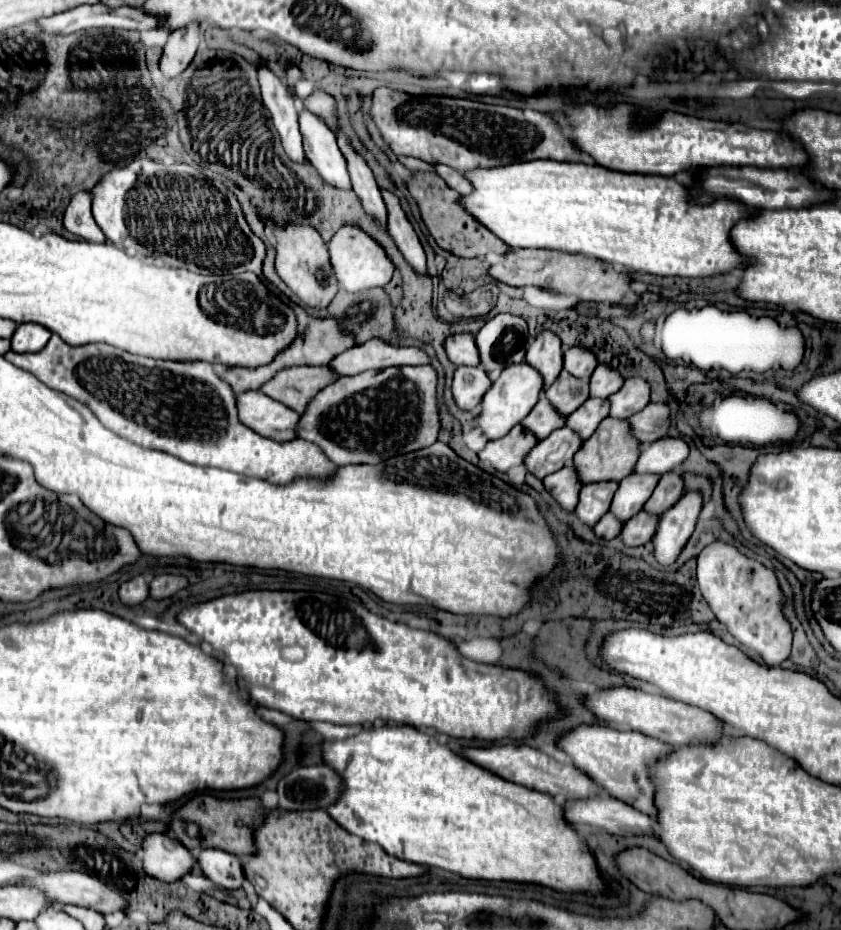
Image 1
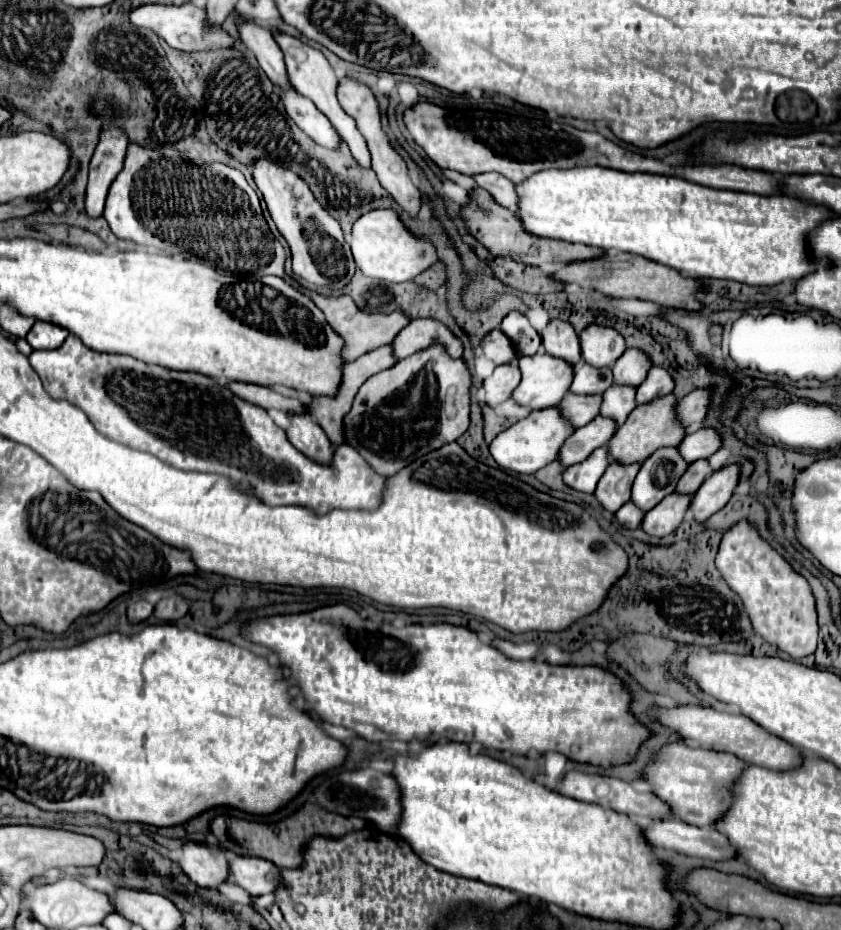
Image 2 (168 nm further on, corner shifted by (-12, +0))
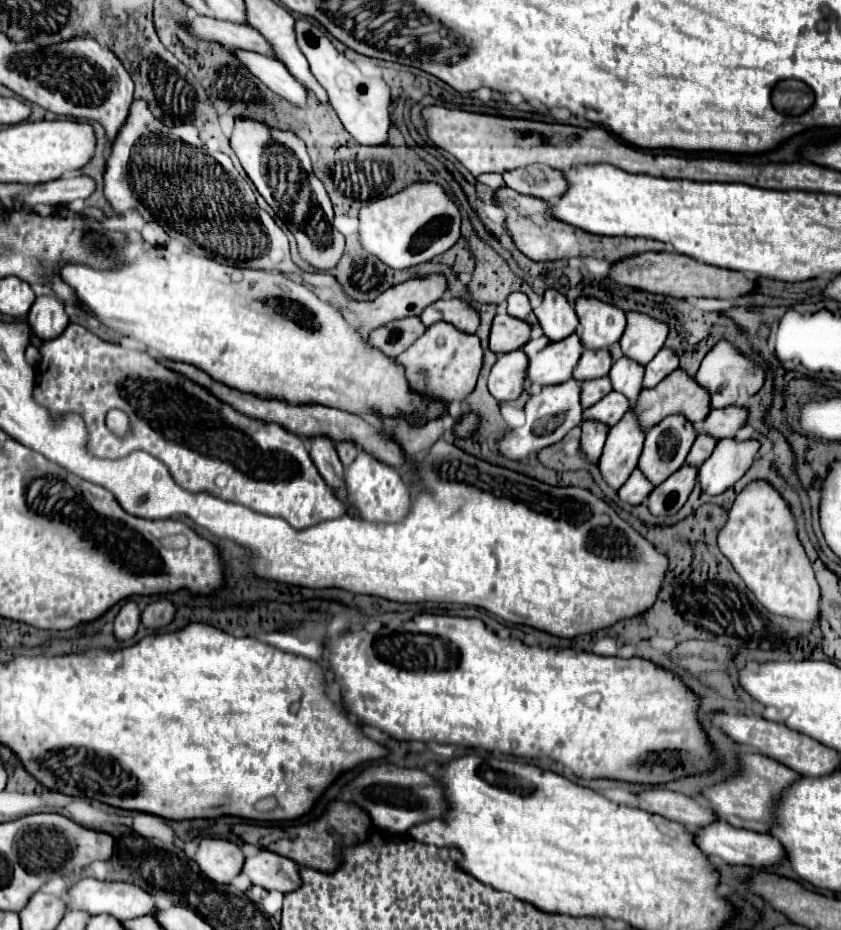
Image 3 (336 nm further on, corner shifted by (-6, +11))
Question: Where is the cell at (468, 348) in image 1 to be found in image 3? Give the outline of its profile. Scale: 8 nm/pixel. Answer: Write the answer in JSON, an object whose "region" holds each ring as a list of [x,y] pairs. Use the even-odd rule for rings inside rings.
{"region":[[[500,312],[494,316],[490,330],[490,350],[496,354],[522,348],[530,340],[530,326],[518,318]]]}

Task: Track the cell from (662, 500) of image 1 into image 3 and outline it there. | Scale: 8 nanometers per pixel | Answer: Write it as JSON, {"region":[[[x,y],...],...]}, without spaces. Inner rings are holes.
{"region":[[[698,436],[696,442],[694,442],[694,446],[692,446],[692,450],[690,450],[690,454],[688,454],[688,458],[686,458],[686,464],[688,466],[696,466],[696,468],[702,466],[704,460],[710,458],[714,446],[716,446],[714,438],[710,438],[710,436]]]}

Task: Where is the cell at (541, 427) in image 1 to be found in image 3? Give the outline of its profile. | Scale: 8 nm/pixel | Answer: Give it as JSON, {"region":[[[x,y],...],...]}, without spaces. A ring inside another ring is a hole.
{"region":[[[604,376],[604,378],[596,378],[596,380],[590,380],[590,382],[582,382],[582,392],[580,392],[580,400],[582,400],[582,408],[590,408],[592,404],[596,404],[598,400],[602,400],[610,390],[610,380]]]}

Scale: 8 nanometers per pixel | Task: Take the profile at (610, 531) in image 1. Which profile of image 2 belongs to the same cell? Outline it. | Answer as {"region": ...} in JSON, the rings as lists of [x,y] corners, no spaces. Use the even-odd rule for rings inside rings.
{"region":[[[628,501],[626,505],[620,507],[620,511],[616,511],[616,519],[618,519],[626,529],[636,529],[636,527],[640,527],[640,521],[644,519],[644,511],[638,509],[632,501]]]}

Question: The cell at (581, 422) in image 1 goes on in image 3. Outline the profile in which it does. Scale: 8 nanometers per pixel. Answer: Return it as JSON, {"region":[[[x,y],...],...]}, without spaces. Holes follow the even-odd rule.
{"region":[[[620,358],[618,362],[614,362],[608,372],[612,388],[624,394],[630,404],[636,402],[638,392],[642,390],[642,376],[644,376],[644,366],[630,362],[628,358]]]}

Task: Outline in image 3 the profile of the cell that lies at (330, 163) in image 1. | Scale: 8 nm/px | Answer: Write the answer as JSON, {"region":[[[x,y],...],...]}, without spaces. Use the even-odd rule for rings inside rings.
{"region":[[[236,50],[236,54],[238,54],[238,60],[252,74],[256,74],[258,80],[262,80],[274,94],[288,100],[296,108],[306,108],[308,106],[306,104],[306,100],[308,100],[306,88],[290,76],[290,72],[286,70],[286,66],[282,62],[278,62],[276,58],[258,54],[258,52]]]}

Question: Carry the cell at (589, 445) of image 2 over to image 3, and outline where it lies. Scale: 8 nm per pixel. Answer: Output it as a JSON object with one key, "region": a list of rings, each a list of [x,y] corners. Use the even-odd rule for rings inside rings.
{"region":[[[610,392],[606,394],[600,402],[596,402],[594,406],[586,408],[584,414],[582,414],[582,422],[586,420],[596,420],[596,422],[602,422],[606,424],[608,428],[612,428],[614,424],[618,424],[622,420],[622,416],[630,410],[630,404],[628,400],[618,394],[618,392]]]}

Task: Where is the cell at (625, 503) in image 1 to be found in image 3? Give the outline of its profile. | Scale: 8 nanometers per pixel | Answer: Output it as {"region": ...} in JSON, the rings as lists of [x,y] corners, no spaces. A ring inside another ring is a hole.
{"region":[[[682,416],[664,418],[646,434],[638,462],[640,472],[652,482],[652,486],[658,486],[684,464],[694,440],[694,426]]]}

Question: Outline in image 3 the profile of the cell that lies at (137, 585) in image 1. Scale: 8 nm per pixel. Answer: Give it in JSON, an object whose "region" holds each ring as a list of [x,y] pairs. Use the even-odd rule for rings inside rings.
{"region":[[[128,600],[120,608],[120,612],[118,612],[116,620],[114,620],[116,638],[118,640],[132,638],[136,634],[136,630],[138,630],[138,624],[140,624],[140,608],[138,608],[138,604],[134,600]]]}

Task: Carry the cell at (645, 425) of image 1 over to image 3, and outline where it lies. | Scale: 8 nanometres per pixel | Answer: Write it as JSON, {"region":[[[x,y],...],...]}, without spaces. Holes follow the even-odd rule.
{"region":[[[718,342],[720,346],[714,346],[706,354],[706,358],[700,364],[700,370],[696,372],[694,380],[698,386],[708,390],[710,394],[710,408],[726,408],[732,404],[738,404],[744,396],[752,396],[760,390],[764,384],[764,370],[758,368],[754,362],[746,360],[736,348],[732,348],[728,342]]]}

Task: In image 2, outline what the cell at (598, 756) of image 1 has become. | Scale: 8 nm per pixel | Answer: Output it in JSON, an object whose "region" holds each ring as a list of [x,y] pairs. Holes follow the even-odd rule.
{"region":[[[672,743],[662,749],[656,761],[644,773],[644,779],[654,787],[656,795],[670,805],[672,815],[682,819],[684,823],[698,827],[712,827],[712,821],[718,813],[724,813],[724,805],[728,805],[728,797],[724,797],[724,785],[728,781],[736,781],[736,773],[748,765],[732,753],[716,753],[706,749],[692,749],[684,743]]]}

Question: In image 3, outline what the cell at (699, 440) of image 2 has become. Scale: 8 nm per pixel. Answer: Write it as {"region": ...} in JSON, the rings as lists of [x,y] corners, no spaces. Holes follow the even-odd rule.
{"region":[[[738,406],[710,410],[706,420],[696,428],[696,434],[706,434],[712,436],[714,440],[732,438],[744,426],[744,420],[746,420],[746,410]]]}

